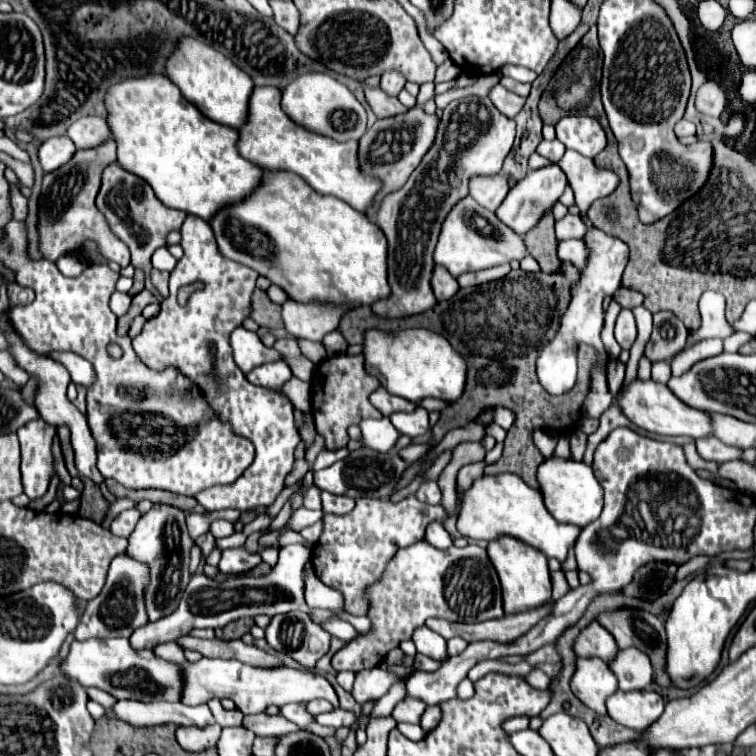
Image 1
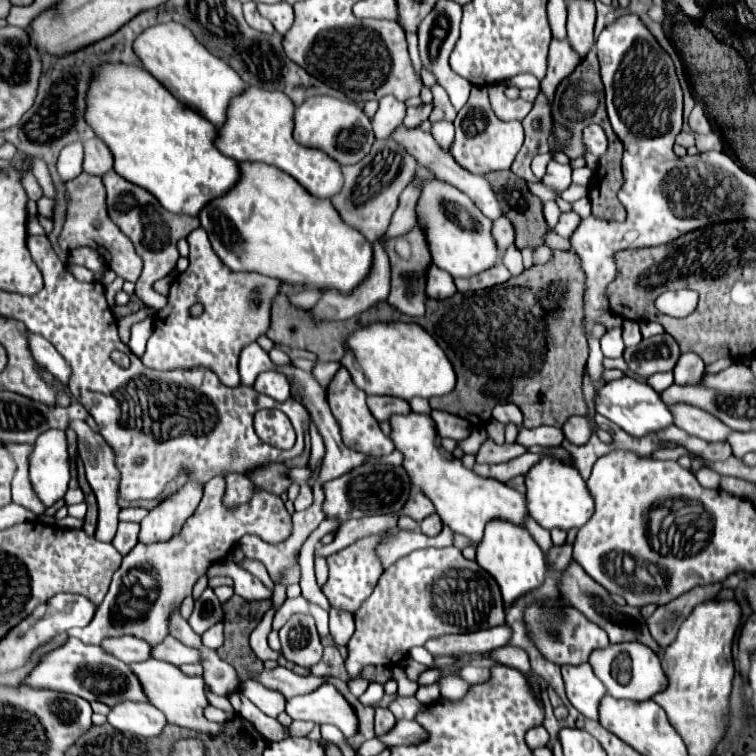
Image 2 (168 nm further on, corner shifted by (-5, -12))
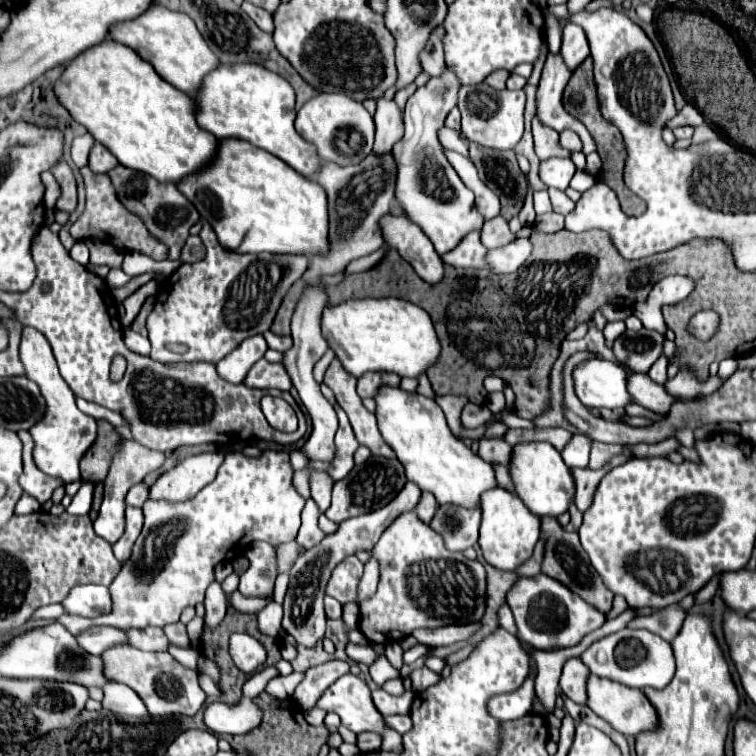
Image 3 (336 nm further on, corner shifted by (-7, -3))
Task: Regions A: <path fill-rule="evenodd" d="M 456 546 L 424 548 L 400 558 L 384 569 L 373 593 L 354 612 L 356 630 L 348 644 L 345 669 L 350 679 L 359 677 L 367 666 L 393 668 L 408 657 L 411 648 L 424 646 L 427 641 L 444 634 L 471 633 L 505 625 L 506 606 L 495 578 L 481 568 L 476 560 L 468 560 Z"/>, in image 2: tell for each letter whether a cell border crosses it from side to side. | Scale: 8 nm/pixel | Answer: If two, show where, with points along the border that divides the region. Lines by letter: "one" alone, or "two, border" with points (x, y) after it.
A: one

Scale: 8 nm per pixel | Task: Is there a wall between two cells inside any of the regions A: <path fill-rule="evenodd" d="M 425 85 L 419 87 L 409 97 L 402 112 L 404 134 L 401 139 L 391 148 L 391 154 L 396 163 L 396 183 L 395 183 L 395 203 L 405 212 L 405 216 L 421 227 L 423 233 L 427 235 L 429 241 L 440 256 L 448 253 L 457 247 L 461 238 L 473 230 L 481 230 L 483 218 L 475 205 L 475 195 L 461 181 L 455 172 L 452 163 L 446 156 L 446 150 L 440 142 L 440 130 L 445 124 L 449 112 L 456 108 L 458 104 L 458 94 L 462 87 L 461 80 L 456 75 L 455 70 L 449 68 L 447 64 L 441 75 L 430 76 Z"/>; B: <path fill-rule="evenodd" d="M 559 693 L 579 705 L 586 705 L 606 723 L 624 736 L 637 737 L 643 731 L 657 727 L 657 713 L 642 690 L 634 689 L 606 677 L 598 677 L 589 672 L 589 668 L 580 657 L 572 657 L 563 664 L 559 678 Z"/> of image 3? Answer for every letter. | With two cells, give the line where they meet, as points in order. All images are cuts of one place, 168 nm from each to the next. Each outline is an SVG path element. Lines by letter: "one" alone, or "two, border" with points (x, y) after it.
A: one
B: two, border (590, 673), (585, 680), (586, 704)

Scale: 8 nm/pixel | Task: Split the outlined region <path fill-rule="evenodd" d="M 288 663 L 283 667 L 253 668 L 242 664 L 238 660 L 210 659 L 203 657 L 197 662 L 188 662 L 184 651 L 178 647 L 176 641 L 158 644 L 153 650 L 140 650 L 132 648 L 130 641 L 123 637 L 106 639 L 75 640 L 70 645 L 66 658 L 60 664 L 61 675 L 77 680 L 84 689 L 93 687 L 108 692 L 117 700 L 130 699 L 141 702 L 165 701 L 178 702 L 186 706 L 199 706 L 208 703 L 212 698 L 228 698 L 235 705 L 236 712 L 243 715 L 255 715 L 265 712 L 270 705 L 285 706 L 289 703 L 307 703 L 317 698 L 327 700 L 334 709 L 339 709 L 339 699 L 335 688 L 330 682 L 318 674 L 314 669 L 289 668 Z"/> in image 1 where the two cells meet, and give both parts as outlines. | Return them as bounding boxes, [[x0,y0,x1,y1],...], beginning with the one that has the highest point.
[[60,637,184,702],[153,640,339,715]]

